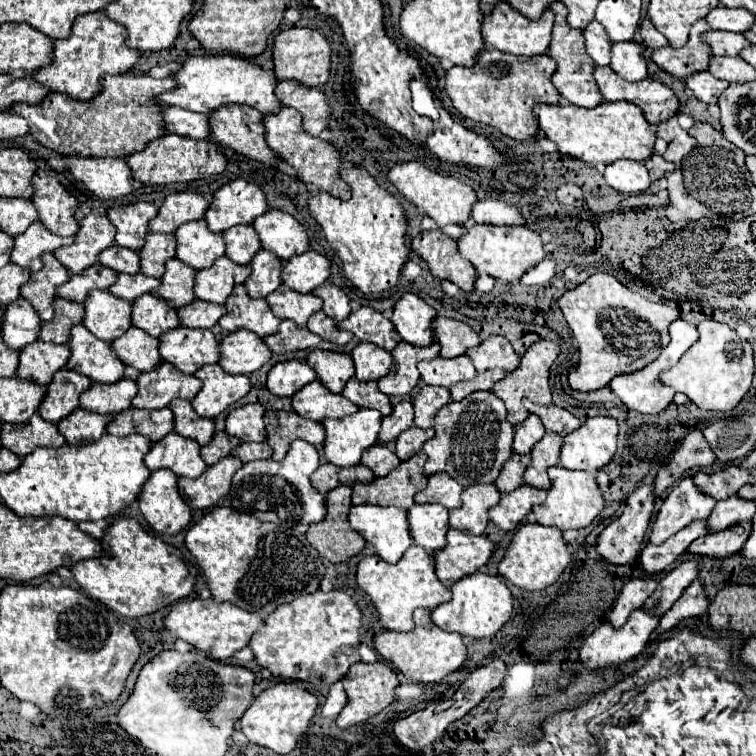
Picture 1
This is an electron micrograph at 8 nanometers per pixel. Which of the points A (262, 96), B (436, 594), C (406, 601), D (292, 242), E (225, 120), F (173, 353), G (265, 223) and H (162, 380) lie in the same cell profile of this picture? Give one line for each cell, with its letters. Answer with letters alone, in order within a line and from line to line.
A
B C
D G
E
F
H

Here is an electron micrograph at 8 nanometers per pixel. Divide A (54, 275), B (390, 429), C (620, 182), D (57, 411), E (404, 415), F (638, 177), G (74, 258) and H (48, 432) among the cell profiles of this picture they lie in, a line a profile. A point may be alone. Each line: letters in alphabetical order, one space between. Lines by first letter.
A
B E
C F
D
G
H

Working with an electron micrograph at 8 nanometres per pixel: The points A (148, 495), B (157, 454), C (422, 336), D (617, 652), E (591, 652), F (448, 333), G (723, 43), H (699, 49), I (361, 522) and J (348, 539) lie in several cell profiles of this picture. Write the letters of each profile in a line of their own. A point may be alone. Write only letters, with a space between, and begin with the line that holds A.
A
B
C
D E
F
G
H
I
J

